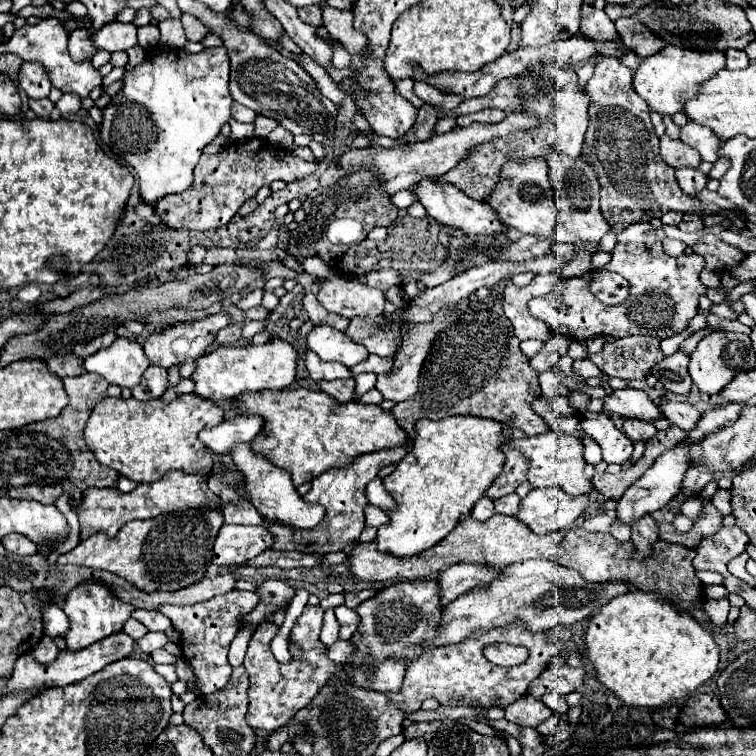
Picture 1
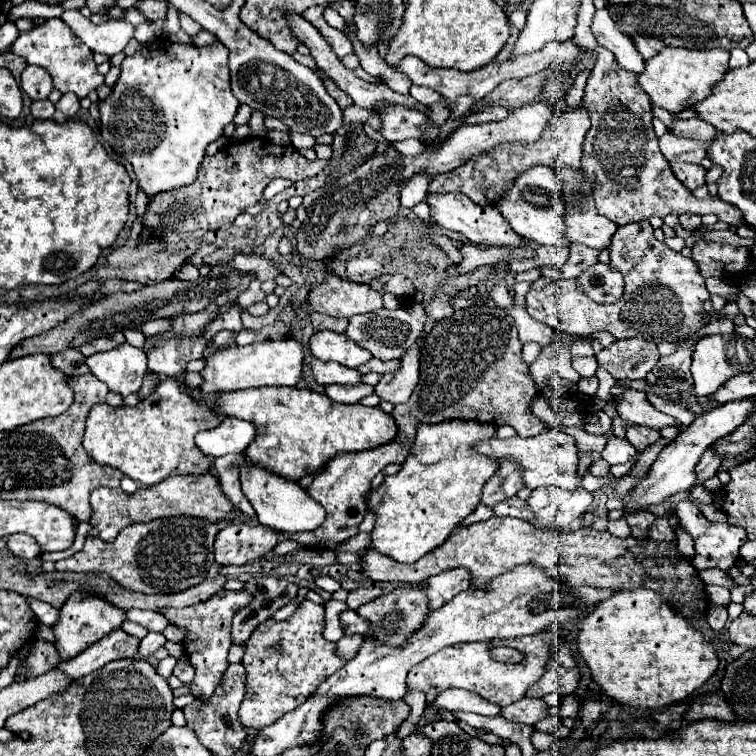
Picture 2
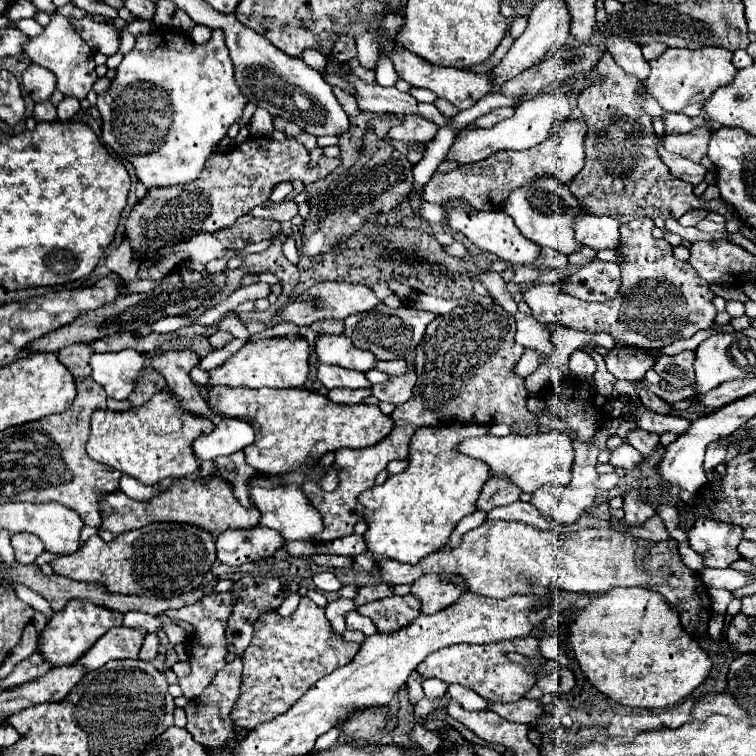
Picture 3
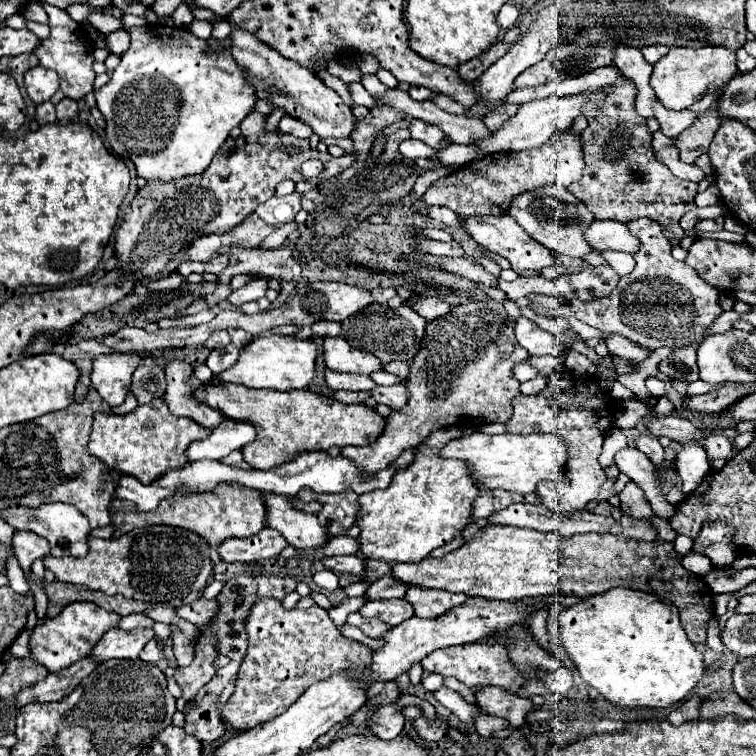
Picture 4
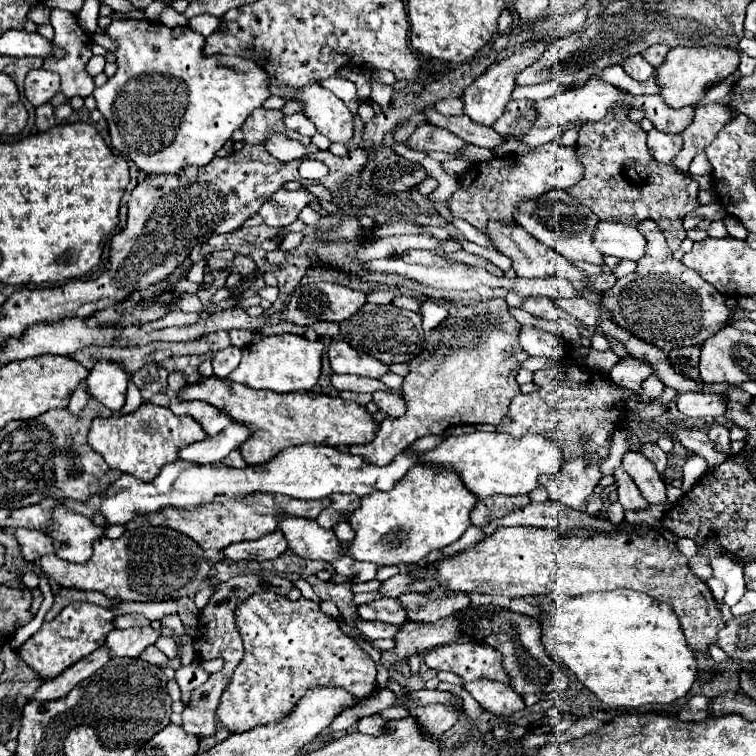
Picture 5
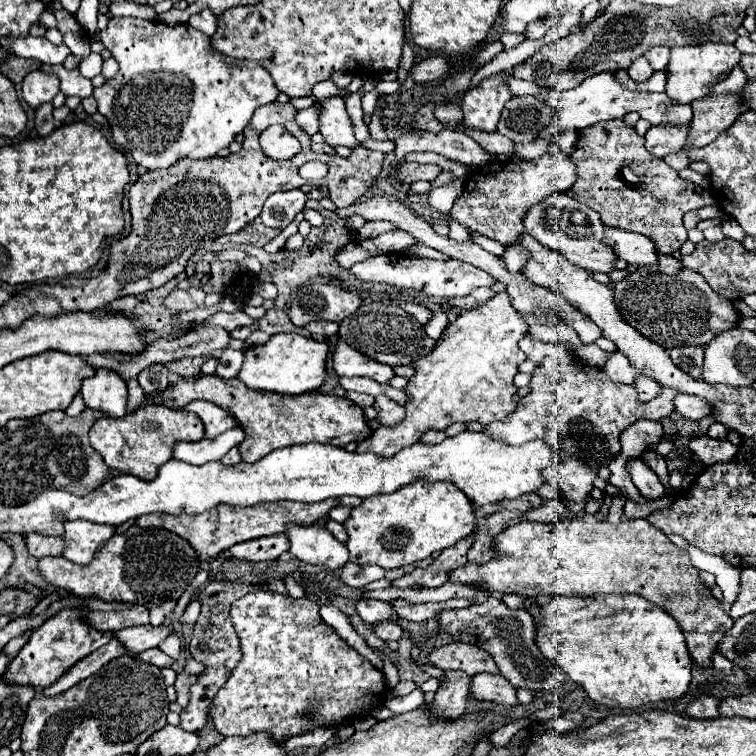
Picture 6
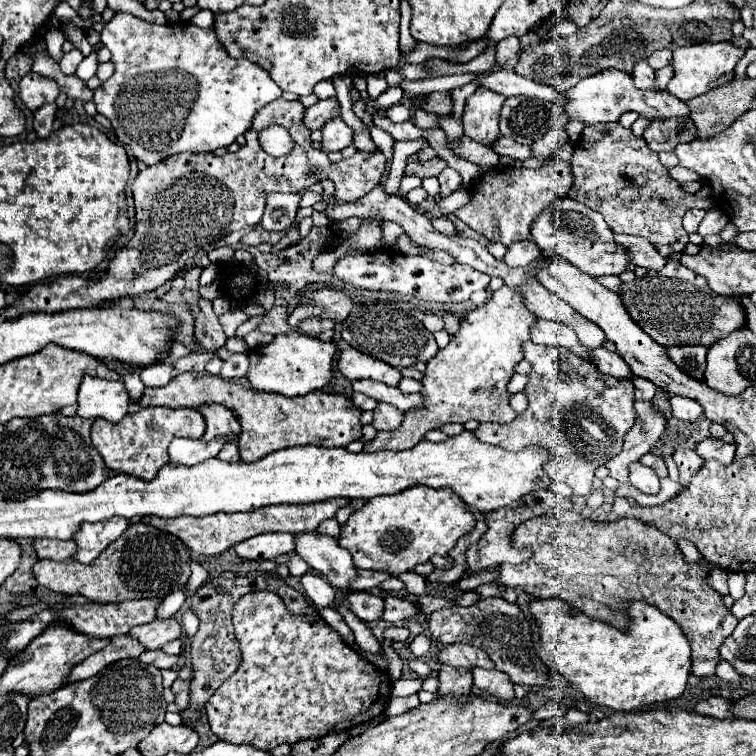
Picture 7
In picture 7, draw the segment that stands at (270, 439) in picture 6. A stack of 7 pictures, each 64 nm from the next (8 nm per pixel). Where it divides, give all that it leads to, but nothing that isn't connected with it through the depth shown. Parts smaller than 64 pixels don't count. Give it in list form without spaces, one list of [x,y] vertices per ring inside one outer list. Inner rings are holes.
[[[184,372],[174,376],[162,388],[146,388],[136,404],[140,408],[148,406],[200,408],[206,404],[222,404],[230,408],[236,414],[238,422],[242,424],[242,434],[238,436],[238,450],[244,462],[260,460],[270,452],[290,446],[318,444],[334,448],[334,446],[348,446],[350,442],[362,438],[362,426],[360,426],[362,412],[344,394],[326,394],[322,390],[314,390],[304,396],[286,398],[282,394],[254,390],[246,377],[228,379],[220,374],[212,376],[208,372]]]

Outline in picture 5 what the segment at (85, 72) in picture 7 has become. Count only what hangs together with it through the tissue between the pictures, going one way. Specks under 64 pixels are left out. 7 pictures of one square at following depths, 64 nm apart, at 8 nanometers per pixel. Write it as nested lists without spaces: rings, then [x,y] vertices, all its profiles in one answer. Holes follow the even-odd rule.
[[[92,56],[92,58],[88,60],[88,64],[86,64],[86,72],[94,78],[96,74],[100,74],[100,72],[104,70],[104,64],[106,64],[104,56]]]

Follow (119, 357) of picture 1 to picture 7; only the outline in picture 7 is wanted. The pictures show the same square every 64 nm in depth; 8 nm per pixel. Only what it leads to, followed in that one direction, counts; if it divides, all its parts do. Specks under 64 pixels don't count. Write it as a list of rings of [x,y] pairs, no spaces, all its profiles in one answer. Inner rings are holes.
[[[84,376],[78,390],[78,410],[80,418],[104,418],[108,422],[122,420],[130,410],[130,398],[120,380],[104,380]]]

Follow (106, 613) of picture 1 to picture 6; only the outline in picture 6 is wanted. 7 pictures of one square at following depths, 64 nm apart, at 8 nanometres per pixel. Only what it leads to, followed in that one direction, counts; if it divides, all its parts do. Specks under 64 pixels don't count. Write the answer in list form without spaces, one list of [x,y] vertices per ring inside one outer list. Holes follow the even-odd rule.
[[[64,610],[56,616],[48,618],[38,630],[32,632],[30,640],[24,644],[24,648],[18,652],[18,656],[8,666],[6,674],[2,676],[6,684],[16,686],[32,686],[32,688],[48,688],[52,686],[68,668],[72,668],[78,660],[92,654],[94,650],[102,648],[112,640],[112,632],[92,632],[88,630],[88,624],[80,620],[84,616],[84,610]]]

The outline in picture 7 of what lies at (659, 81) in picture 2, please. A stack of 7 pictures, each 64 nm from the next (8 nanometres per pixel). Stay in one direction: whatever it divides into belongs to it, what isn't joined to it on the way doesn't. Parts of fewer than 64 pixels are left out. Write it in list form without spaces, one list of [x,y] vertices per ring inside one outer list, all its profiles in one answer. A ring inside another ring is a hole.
[[[704,42],[704,44],[694,44],[694,46],[684,46],[674,50],[674,78],[668,82],[668,92],[674,94],[676,98],[688,102],[690,98],[696,98],[710,88],[716,88],[720,84],[732,82],[734,80],[734,66],[738,60],[744,56],[744,50],[734,46],[732,42]]]

